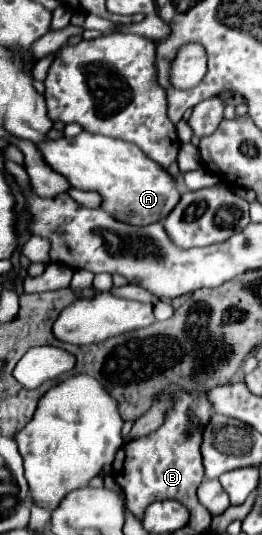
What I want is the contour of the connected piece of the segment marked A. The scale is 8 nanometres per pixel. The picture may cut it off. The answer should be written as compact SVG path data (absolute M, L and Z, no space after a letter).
M81 132L73 138L37 142L37 150L45 164L65 176L73 188L85 192L99 192L103 196L101 208L113 218L143 226L163 220L179 202L179 186L165 168L149 160L135 144L121 142L109 136Z

